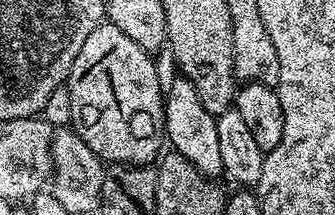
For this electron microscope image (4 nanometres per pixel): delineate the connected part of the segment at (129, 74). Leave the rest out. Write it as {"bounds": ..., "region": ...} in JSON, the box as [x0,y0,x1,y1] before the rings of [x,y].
{"bounds":[68,22,166,166],"region":[[[103,22],[92,30],[92,34],[88,34],[88,38],[84,38],[84,46],[80,46],[76,62],[72,62],[68,81],[72,131],[86,143],[88,150],[95,152],[103,162],[146,166],[157,161],[163,151],[166,130],[164,84],[158,81],[158,72],[150,60],[153,60],[151,53],[136,46],[136,42],[128,38],[128,34],[121,32],[115,24]]]}

